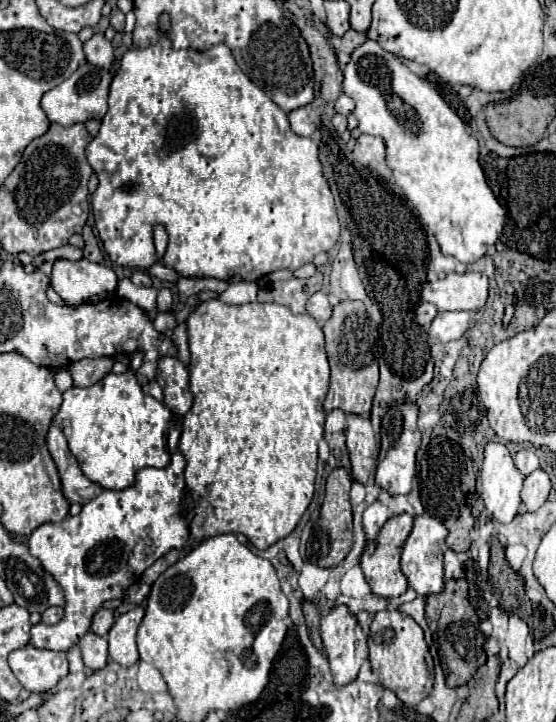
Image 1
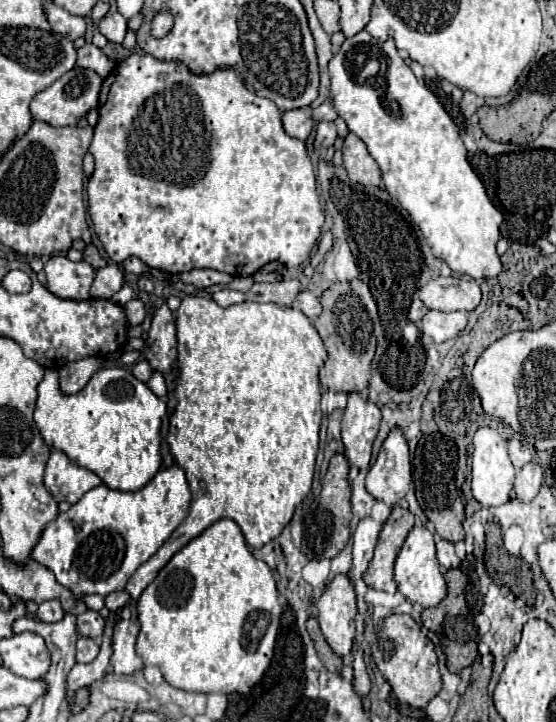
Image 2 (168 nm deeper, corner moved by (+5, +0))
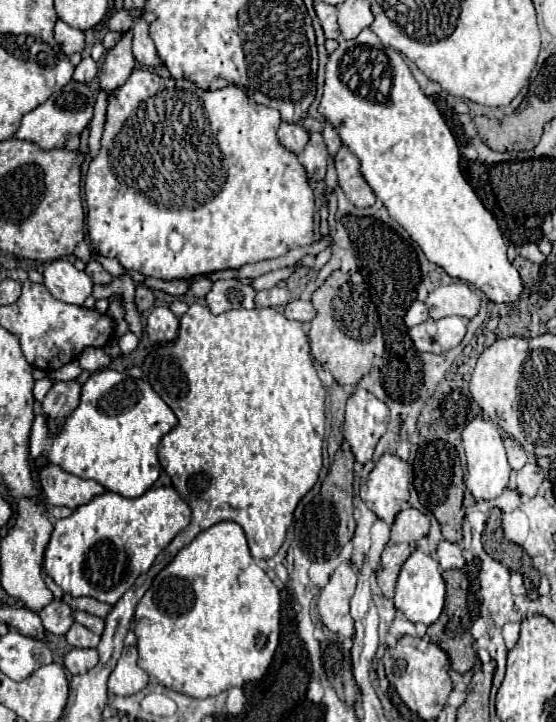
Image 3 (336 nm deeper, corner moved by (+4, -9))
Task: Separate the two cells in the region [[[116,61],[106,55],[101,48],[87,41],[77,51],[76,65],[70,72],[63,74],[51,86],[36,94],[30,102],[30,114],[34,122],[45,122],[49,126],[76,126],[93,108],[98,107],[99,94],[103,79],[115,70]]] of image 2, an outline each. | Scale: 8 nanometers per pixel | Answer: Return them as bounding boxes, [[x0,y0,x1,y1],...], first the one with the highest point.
[[76,41,116,79],[30,66,103,127]]

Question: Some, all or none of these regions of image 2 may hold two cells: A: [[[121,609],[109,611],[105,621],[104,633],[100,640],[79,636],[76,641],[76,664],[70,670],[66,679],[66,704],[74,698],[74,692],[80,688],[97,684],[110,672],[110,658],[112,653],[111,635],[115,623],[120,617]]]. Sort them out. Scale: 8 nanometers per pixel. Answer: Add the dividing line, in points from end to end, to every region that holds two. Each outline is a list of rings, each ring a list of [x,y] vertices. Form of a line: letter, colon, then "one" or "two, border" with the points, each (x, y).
A: two, border (100, 640), (99, 651), (95, 657), (89, 662), (77, 663)

